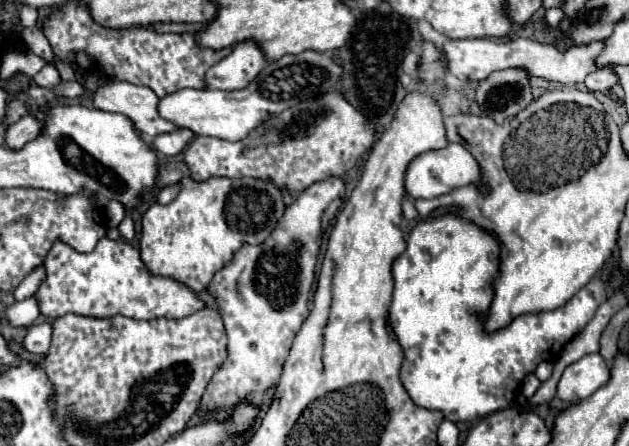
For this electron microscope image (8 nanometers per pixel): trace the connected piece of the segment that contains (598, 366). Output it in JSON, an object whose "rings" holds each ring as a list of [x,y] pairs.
{"rings":[[[599,353],[585,355],[583,359],[565,367],[559,385],[557,397],[567,403],[575,403],[579,399],[587,399],[599,387],[603,387],[609,379],[609,367]]]}

